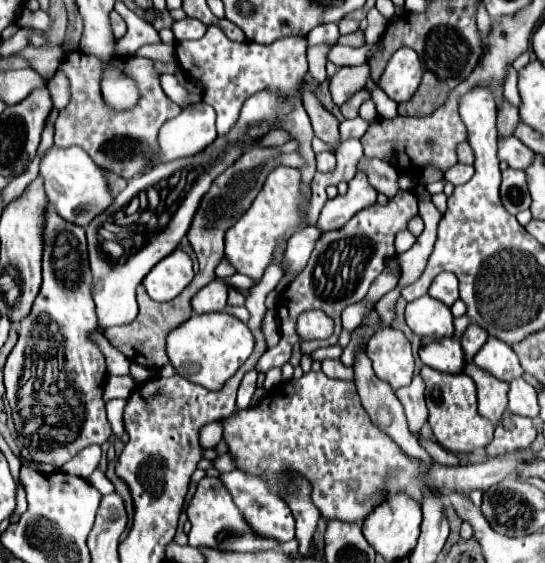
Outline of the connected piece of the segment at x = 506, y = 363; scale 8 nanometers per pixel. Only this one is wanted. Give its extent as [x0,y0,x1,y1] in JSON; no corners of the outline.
[474,338,524,382]

